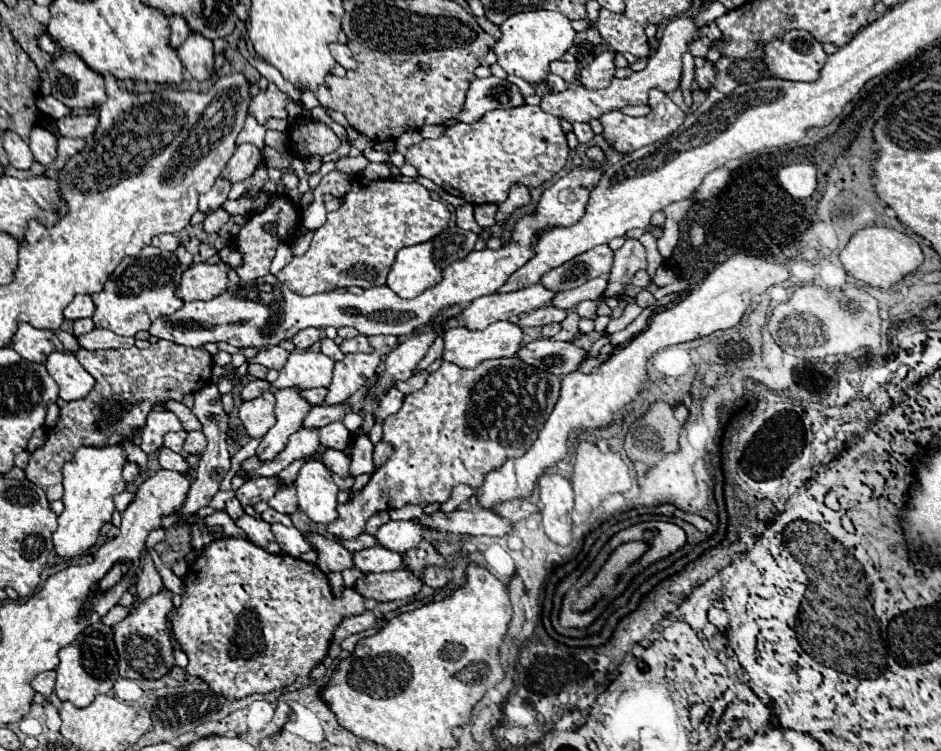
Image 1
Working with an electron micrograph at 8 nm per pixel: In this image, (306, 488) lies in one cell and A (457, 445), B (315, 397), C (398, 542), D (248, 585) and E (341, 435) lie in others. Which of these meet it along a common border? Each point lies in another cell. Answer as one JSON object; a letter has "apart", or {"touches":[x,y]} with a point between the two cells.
{"A":{"touches":[337,514]},"B":"apart","C":"apart","D":"apart","E":"apart"}

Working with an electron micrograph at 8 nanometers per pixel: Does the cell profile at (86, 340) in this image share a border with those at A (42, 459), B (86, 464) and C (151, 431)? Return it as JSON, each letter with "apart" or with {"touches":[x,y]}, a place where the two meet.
{"A":{"touches":[106,349]},"B":"apart","C":"apart"}

